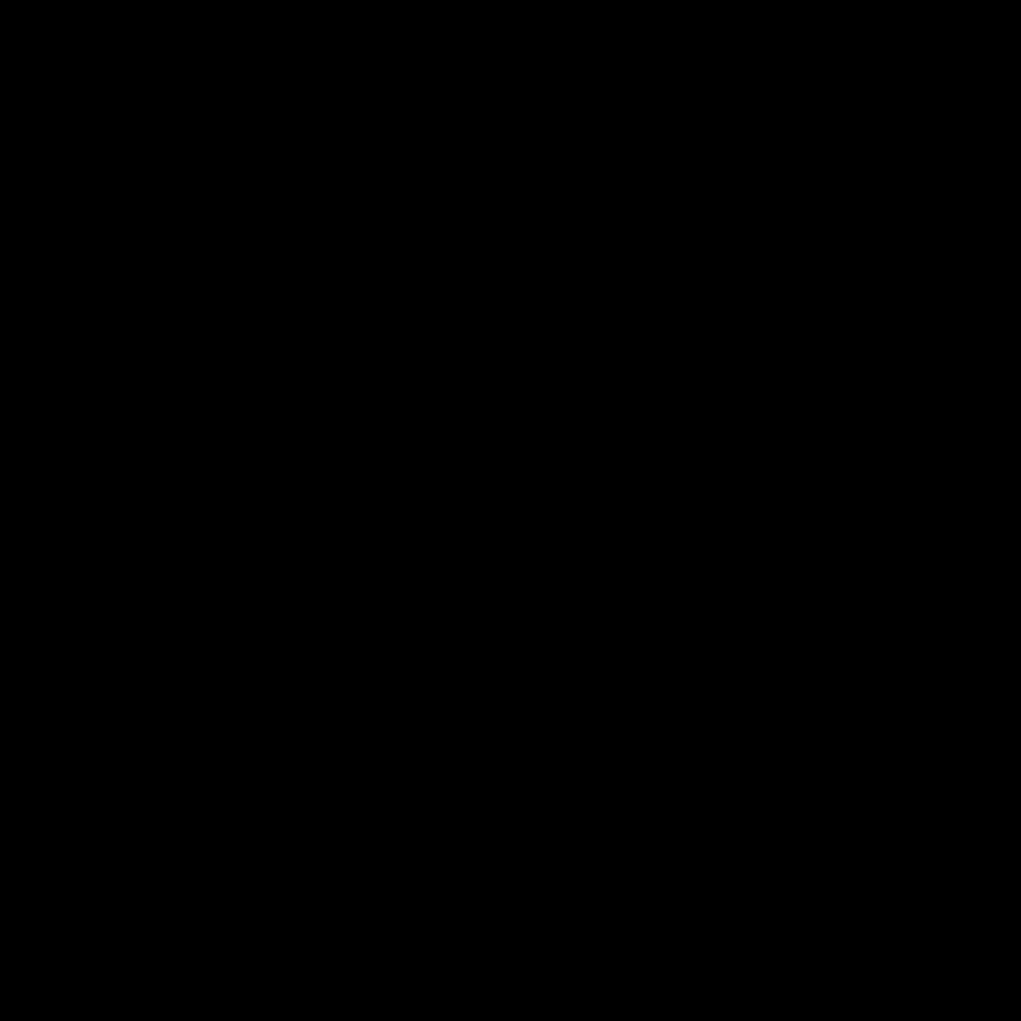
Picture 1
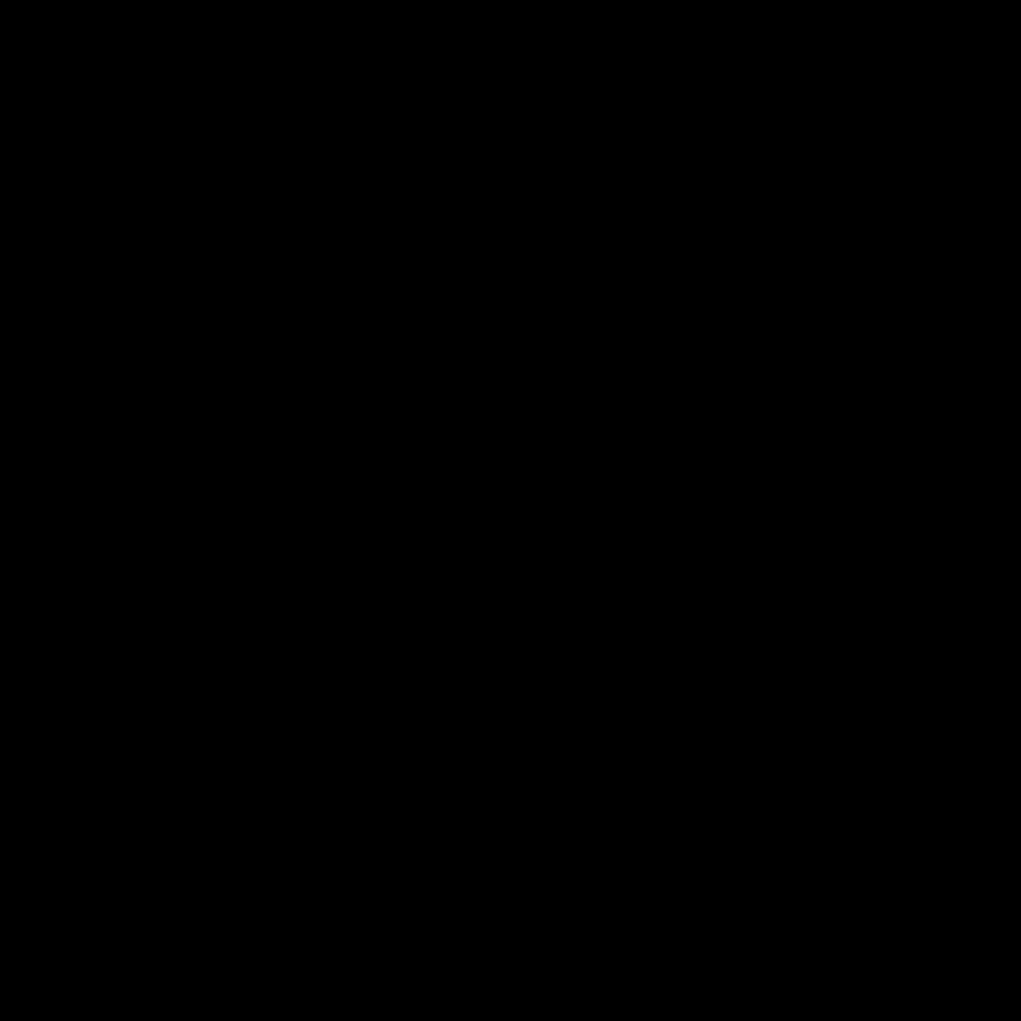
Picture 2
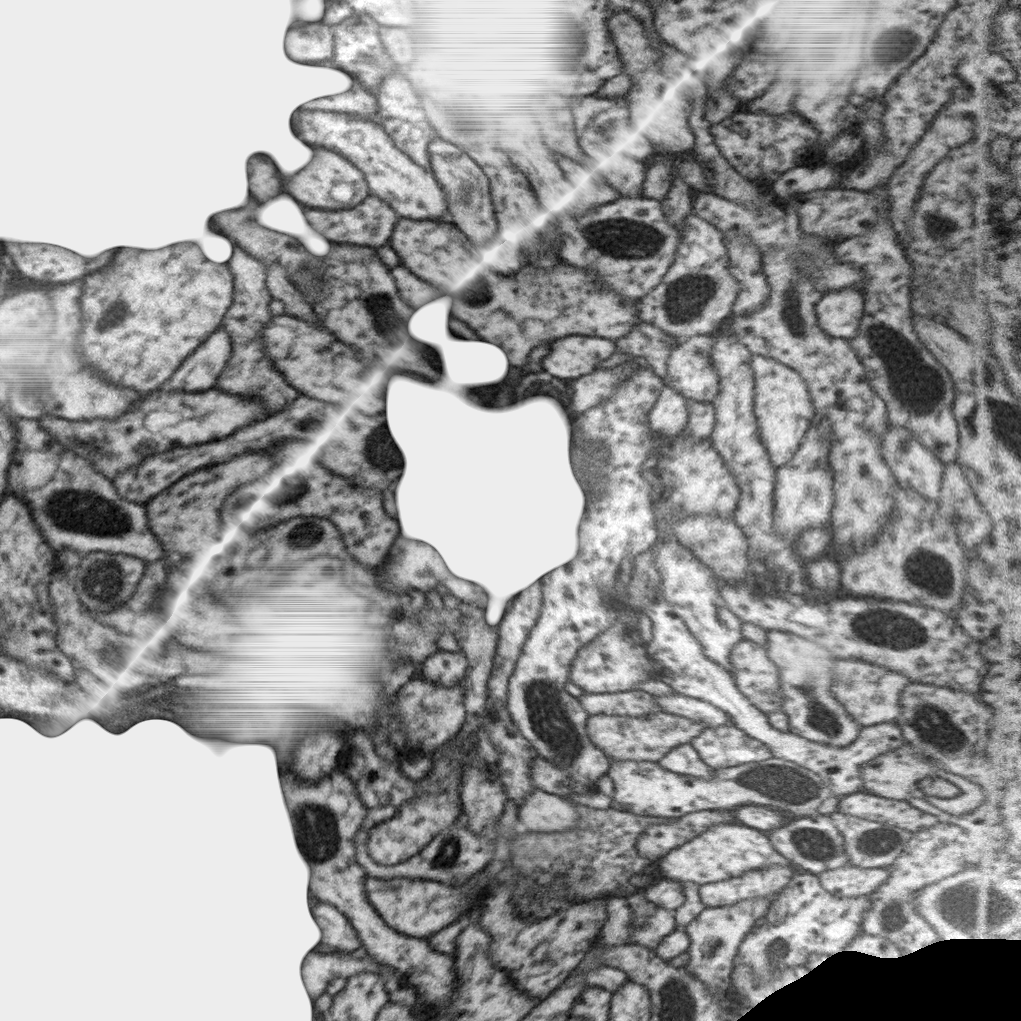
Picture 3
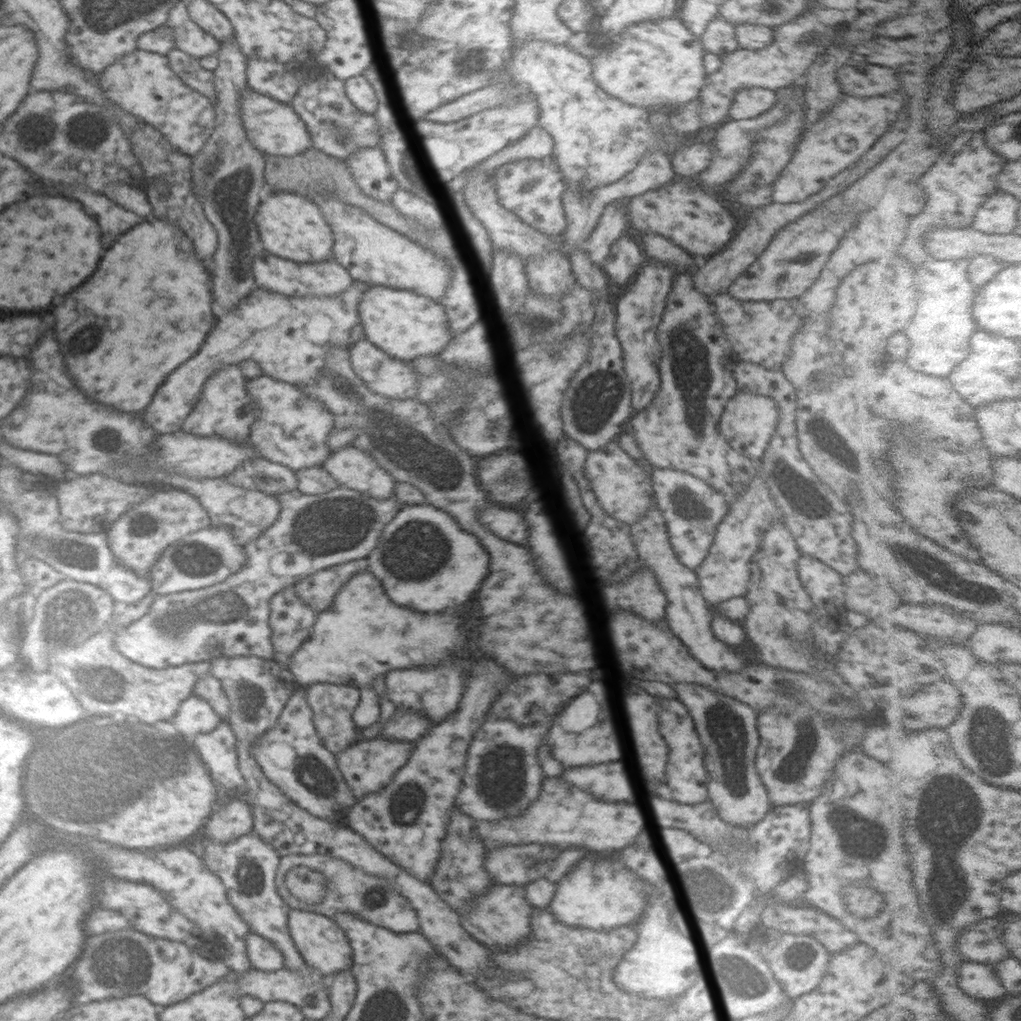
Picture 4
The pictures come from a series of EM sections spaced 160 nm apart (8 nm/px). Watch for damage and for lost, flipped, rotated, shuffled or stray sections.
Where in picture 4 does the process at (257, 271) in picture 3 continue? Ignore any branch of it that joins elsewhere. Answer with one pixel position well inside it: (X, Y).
(225, 411)

